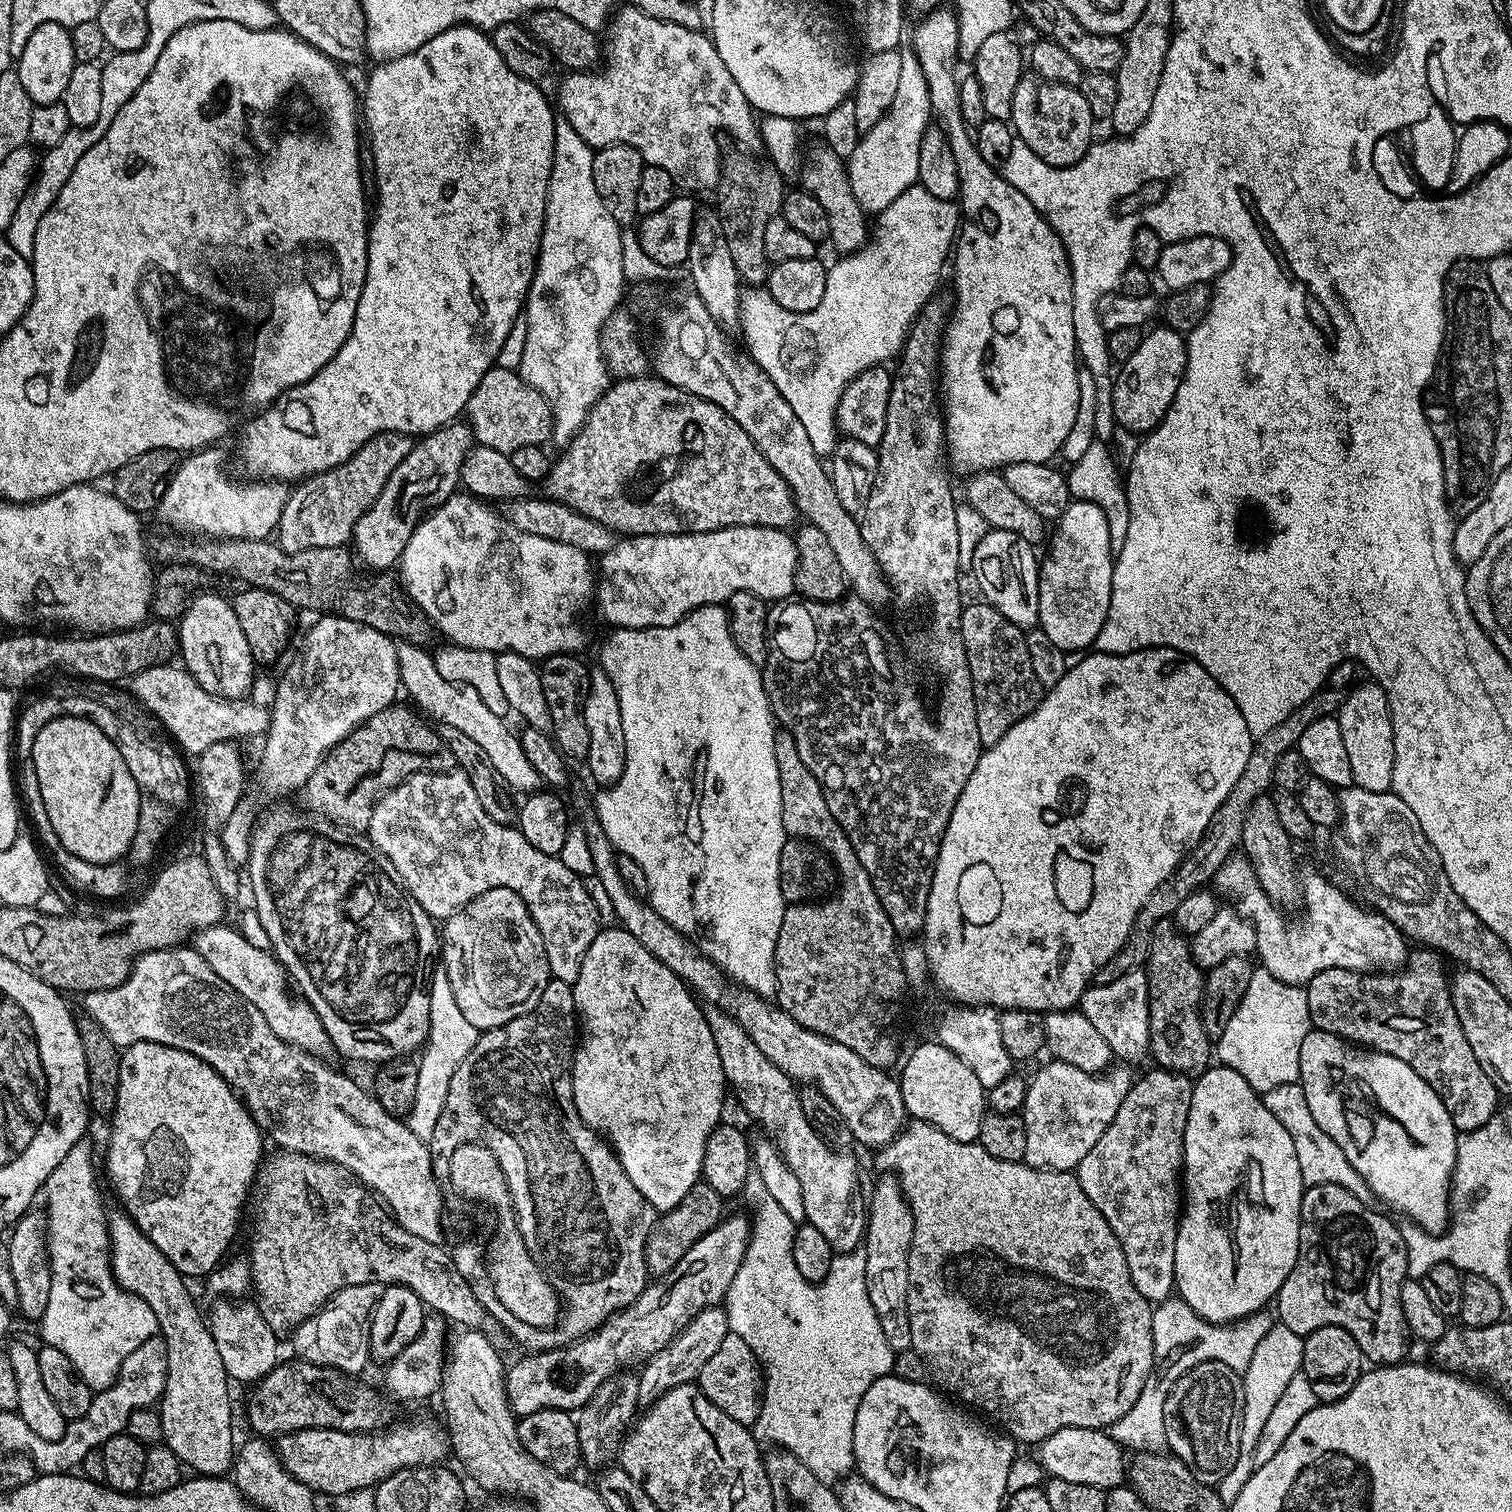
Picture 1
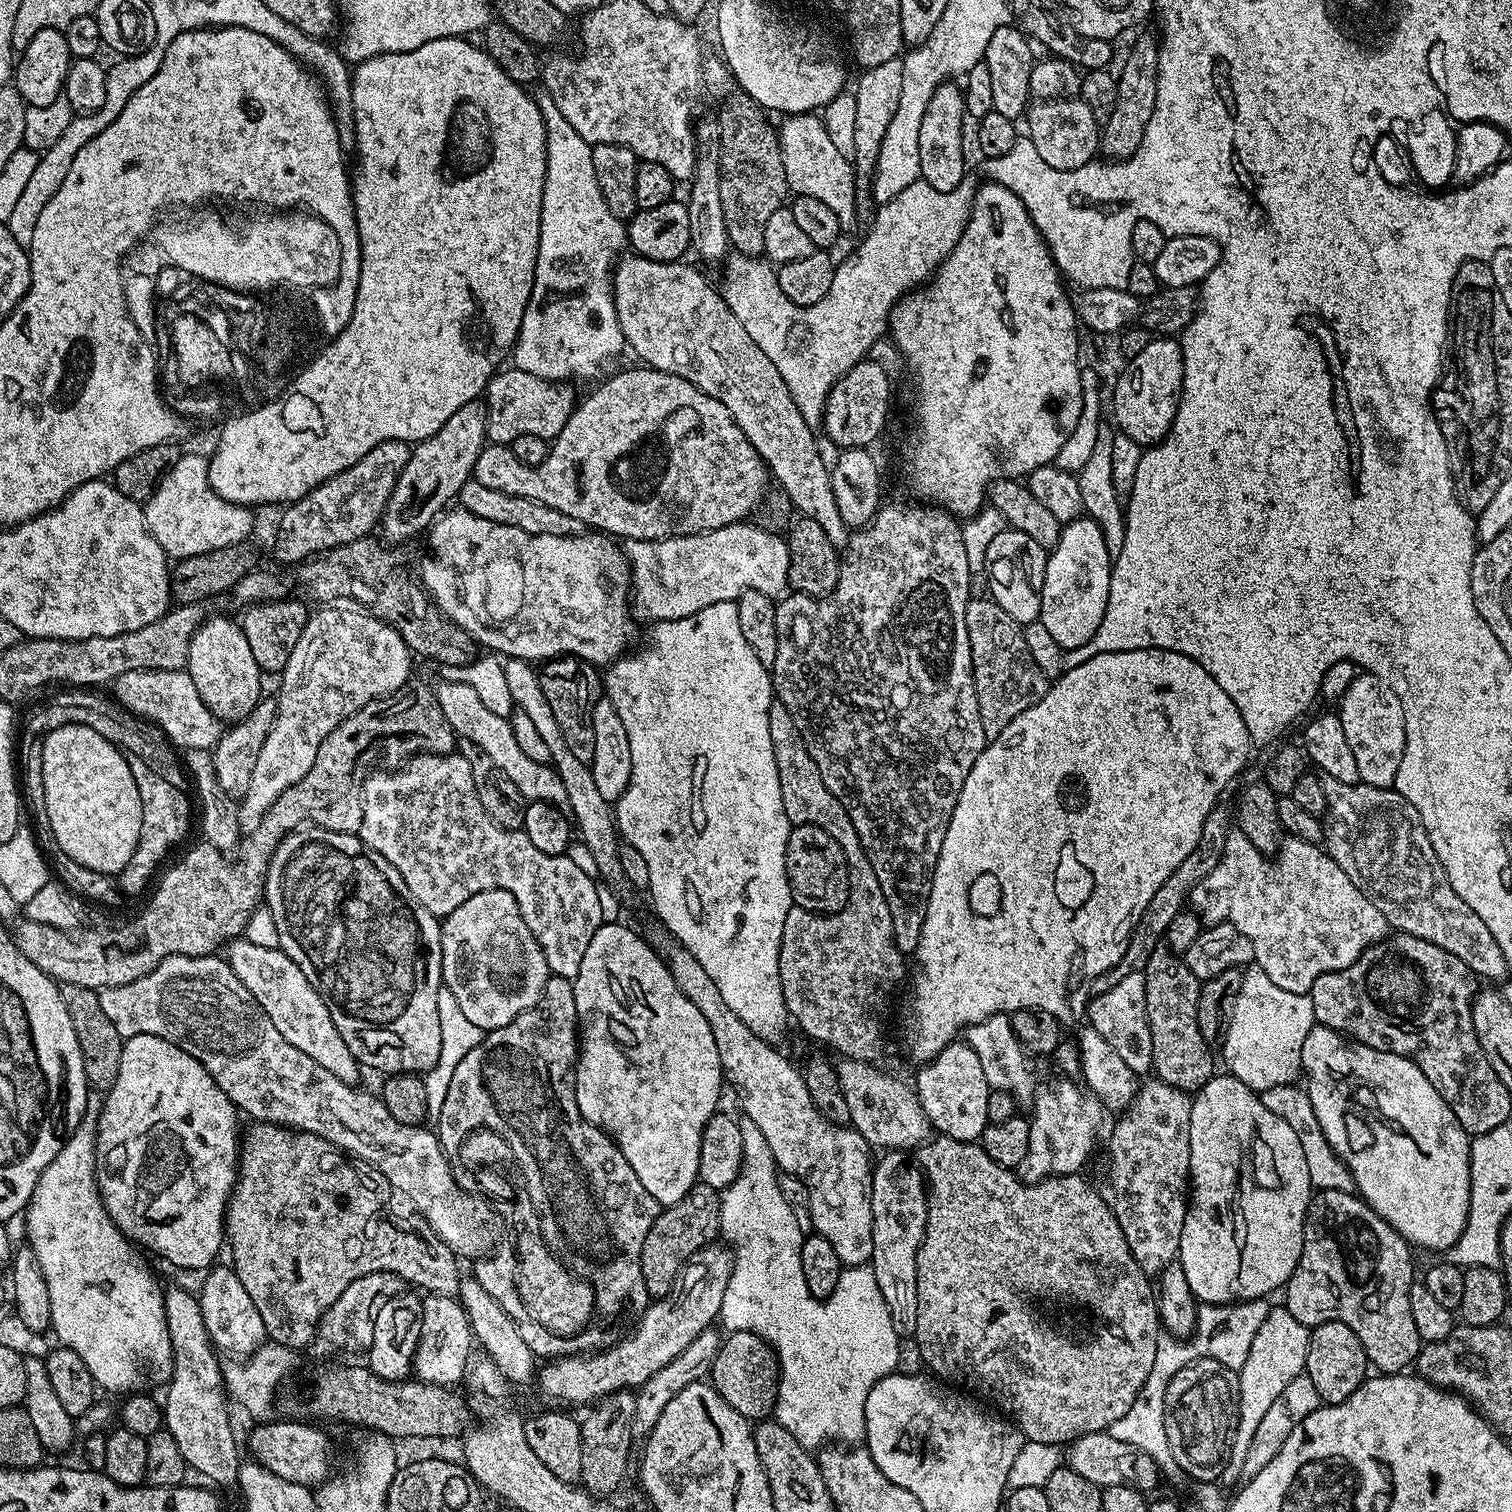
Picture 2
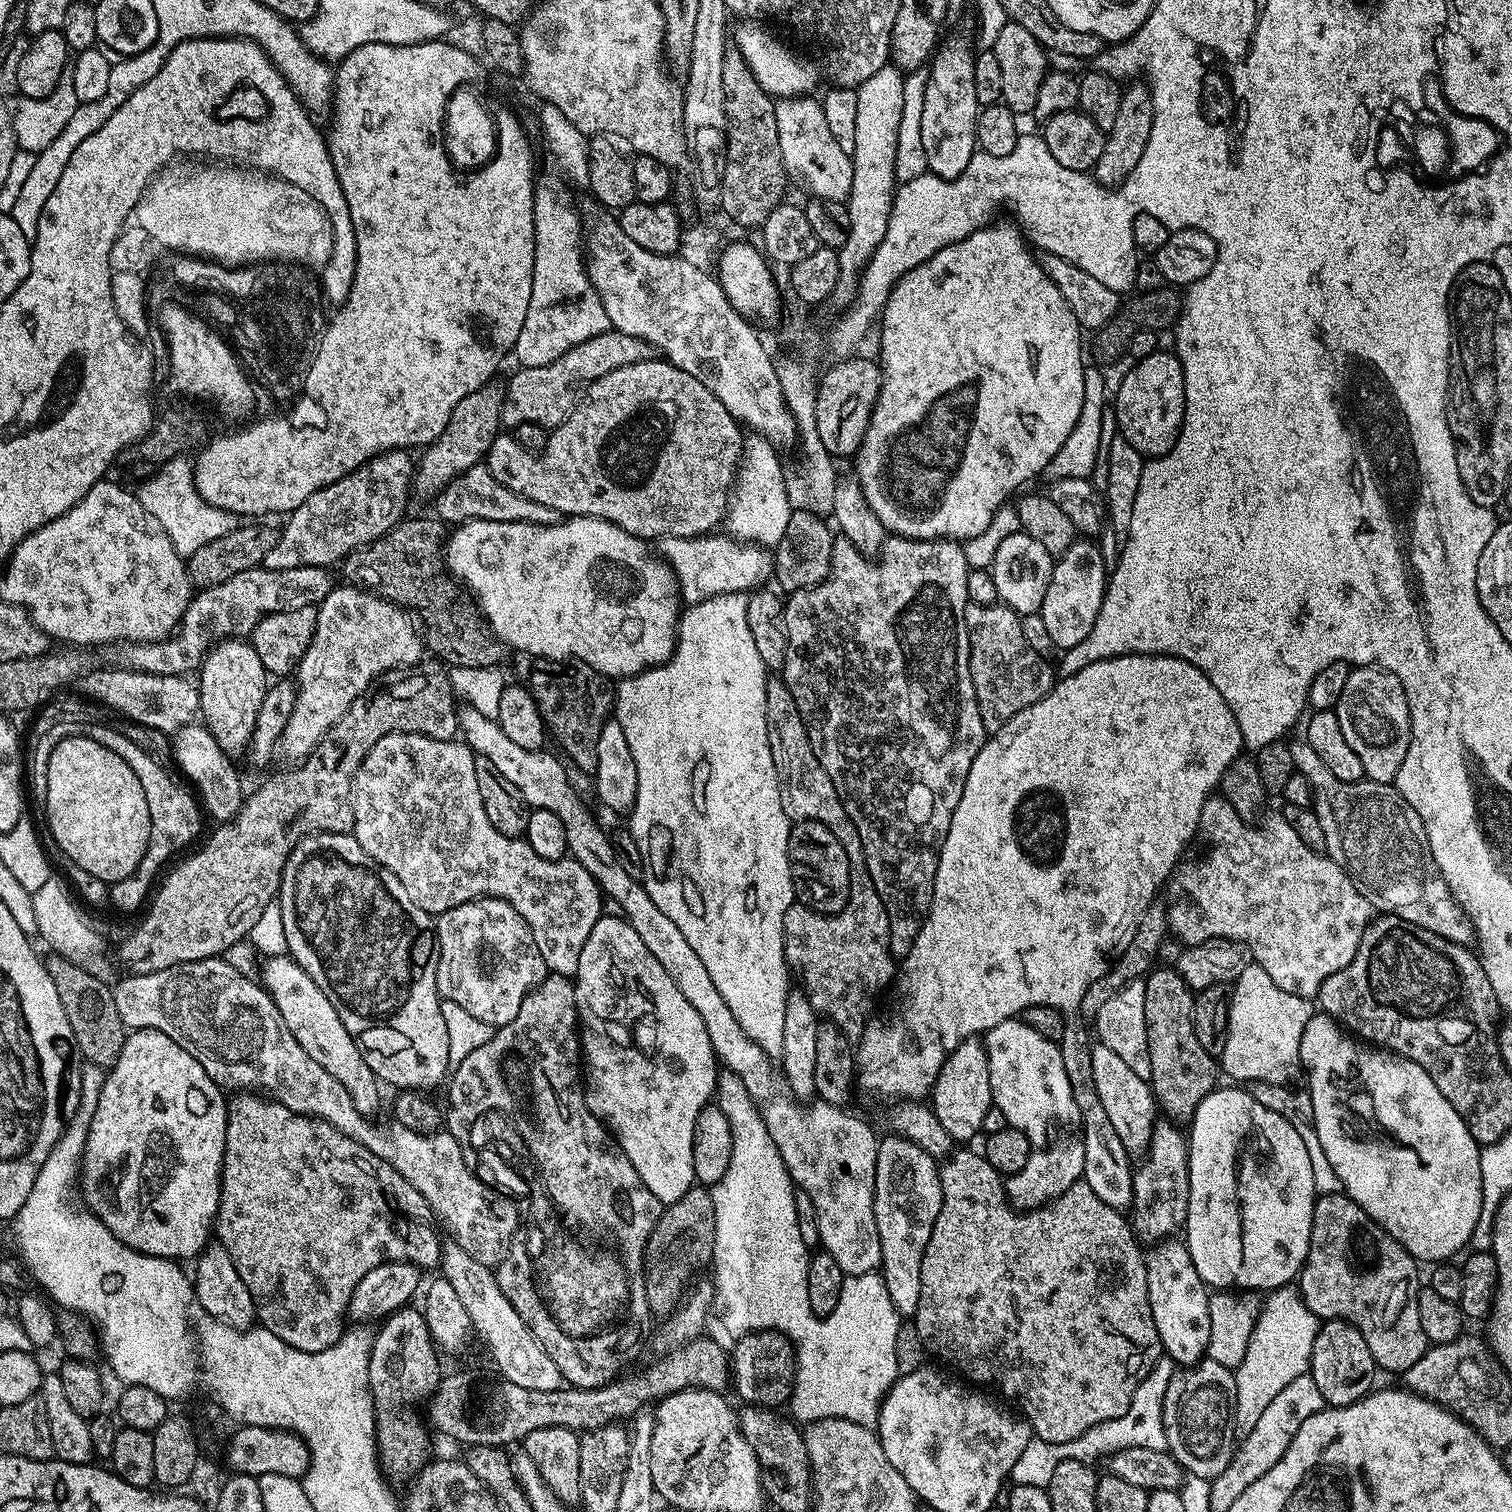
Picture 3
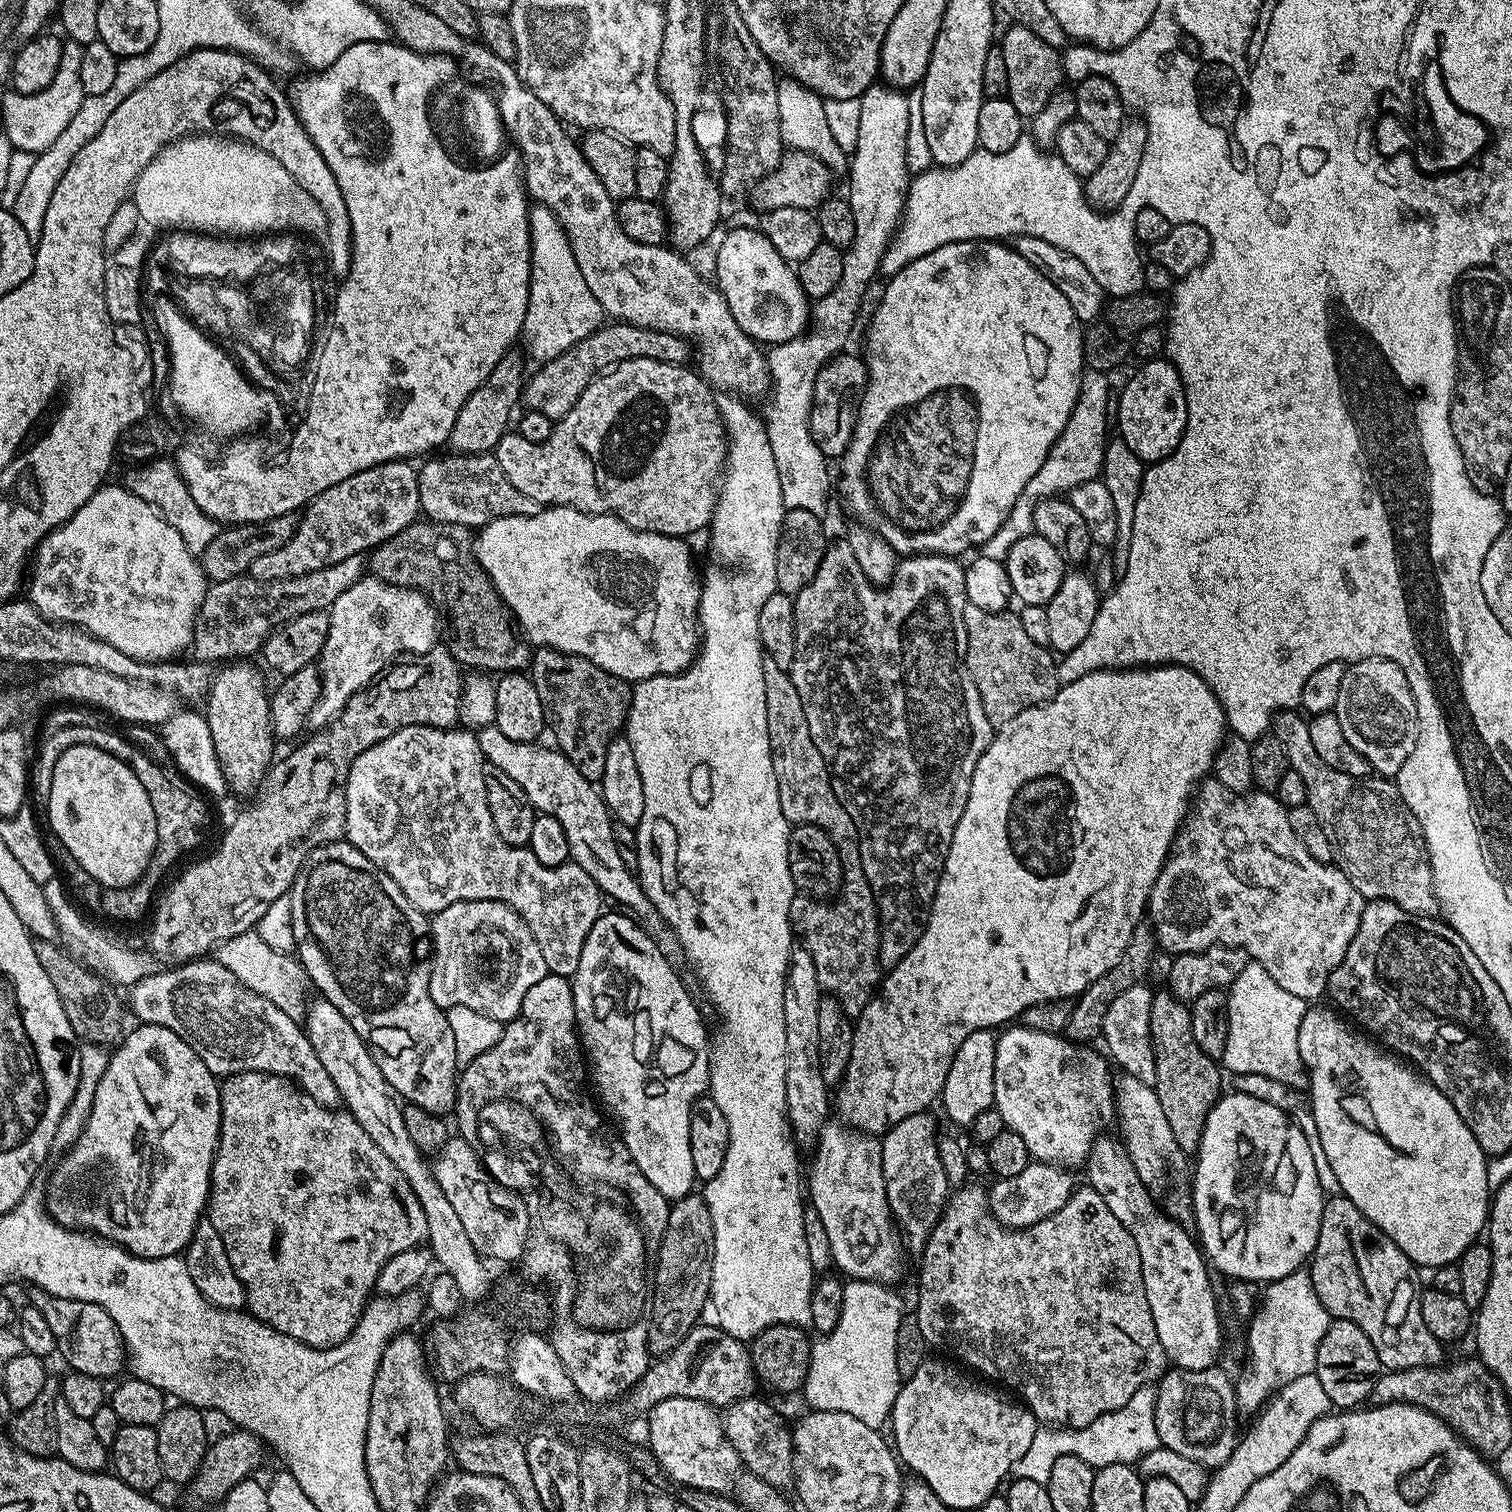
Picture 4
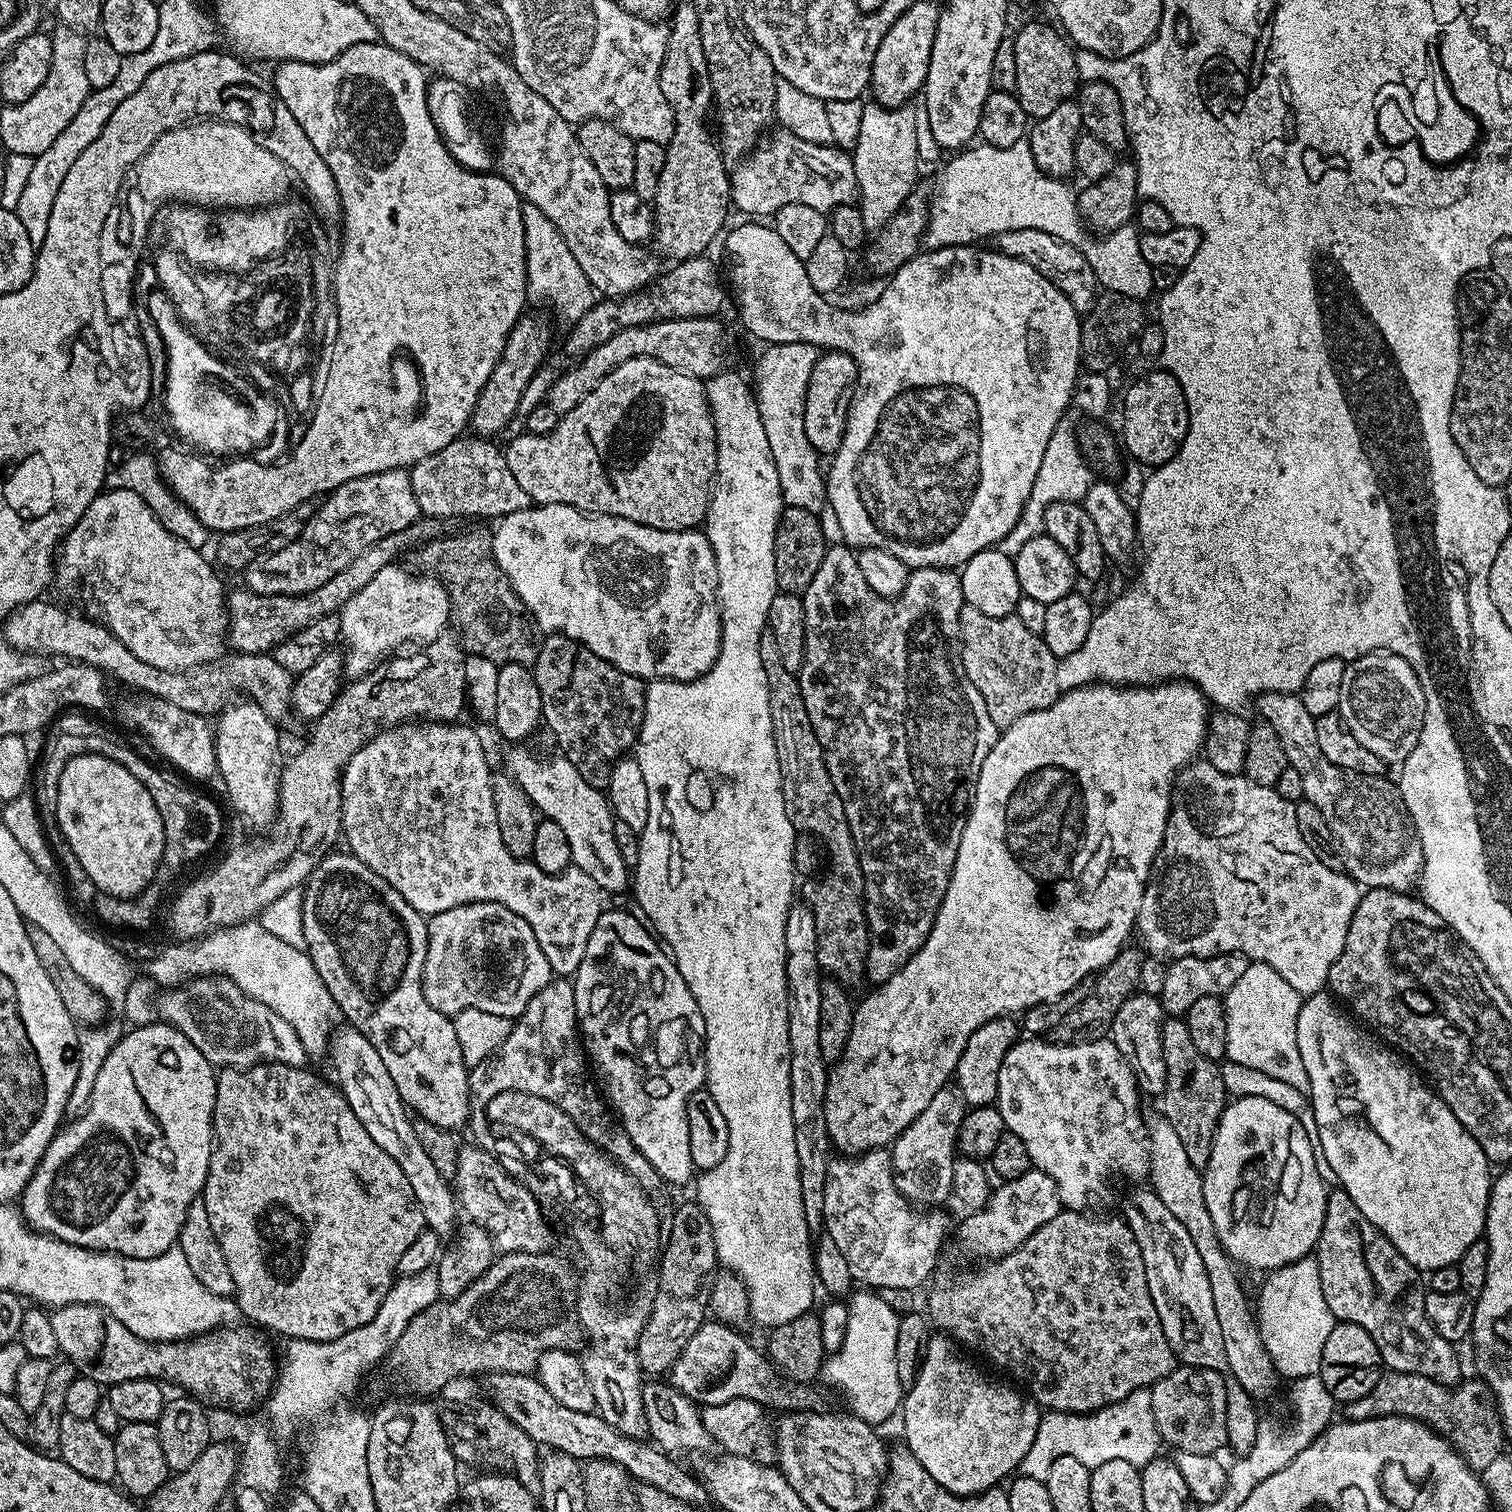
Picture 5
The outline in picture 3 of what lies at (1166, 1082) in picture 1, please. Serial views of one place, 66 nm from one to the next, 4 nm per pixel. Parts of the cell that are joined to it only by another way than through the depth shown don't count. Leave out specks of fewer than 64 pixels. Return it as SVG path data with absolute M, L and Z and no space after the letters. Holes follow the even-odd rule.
M1172 1122L1157 1123L1152 1129L1152 1140L1148 1144L1148 1151L1143 1157L1144 1165L1137 1167L1133 1171L1133 1200L1130 1207L1130 1223L1137 1233L1145 1241L1163 1241L1165 1238L1172 1238L1184 1227L1184 1219L1188 1217L1188 1187L1190 1178L1188 1177L1188 1138L1182 1131L1179 1132L1177 1125Z

